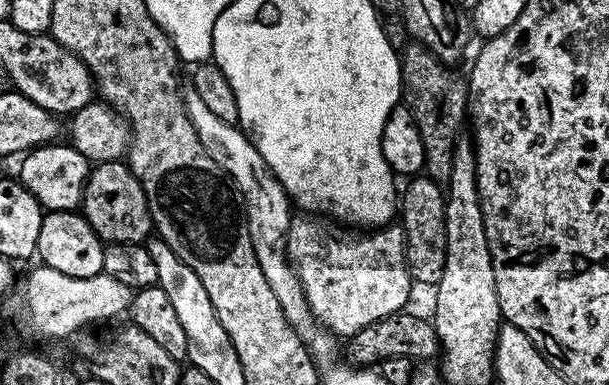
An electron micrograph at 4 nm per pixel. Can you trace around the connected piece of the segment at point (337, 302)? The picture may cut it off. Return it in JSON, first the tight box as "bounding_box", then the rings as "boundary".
{"bounding_box":[285,215,411,339],"boundary":[[[313,215],[290,216],[285,246],[289,264],[295,267],[314,321],[338,338],[348,339],[363,327],[392,313],[402,312],[408,306],[405,304],[409,301],[411,278],[409,264],[405,261],[405,230],[400,224],[390,223],[374,228],[370,237],[344,237],[343,234],[337,233],[336,228],[338,229],[336,224]]]}

